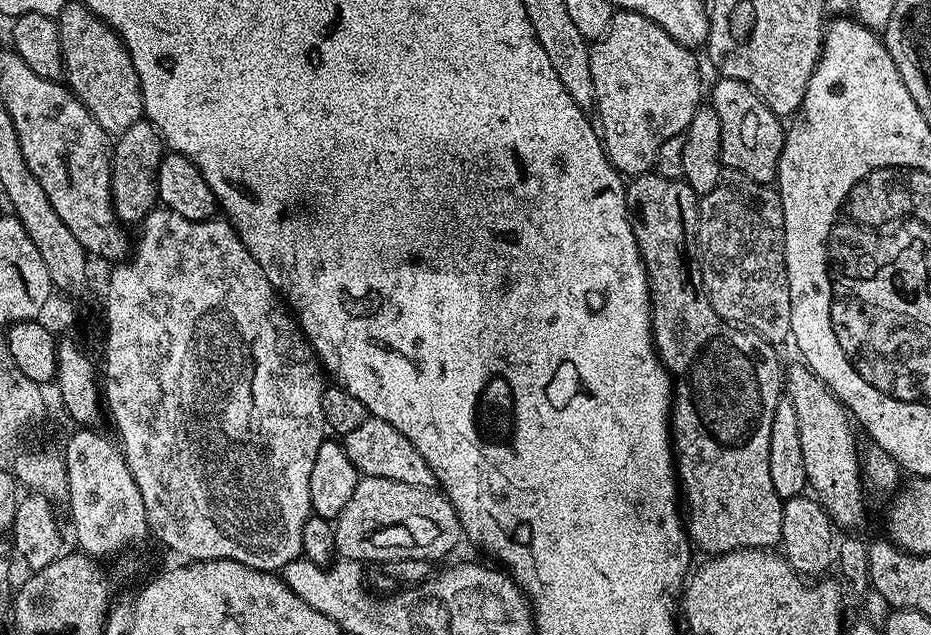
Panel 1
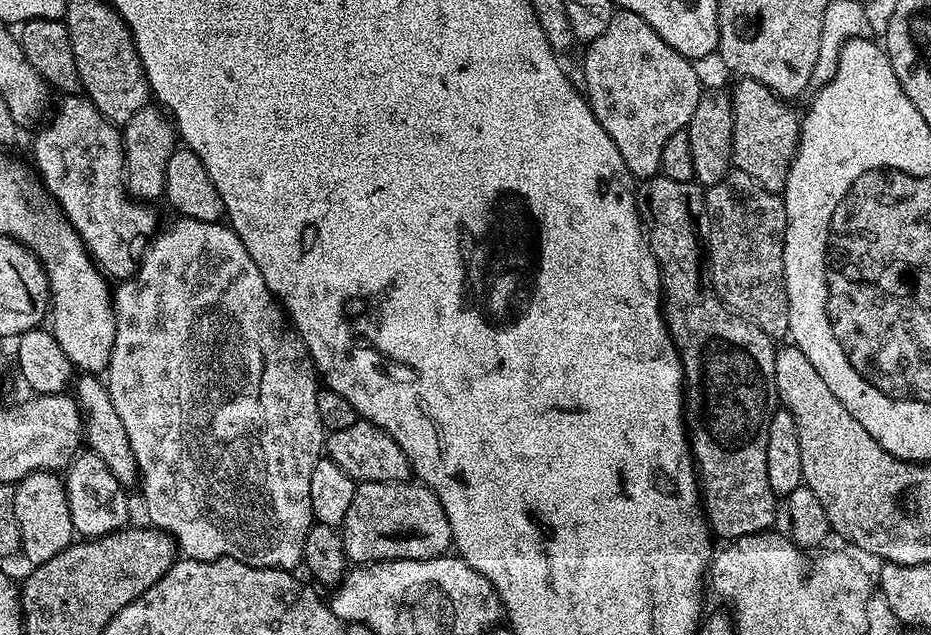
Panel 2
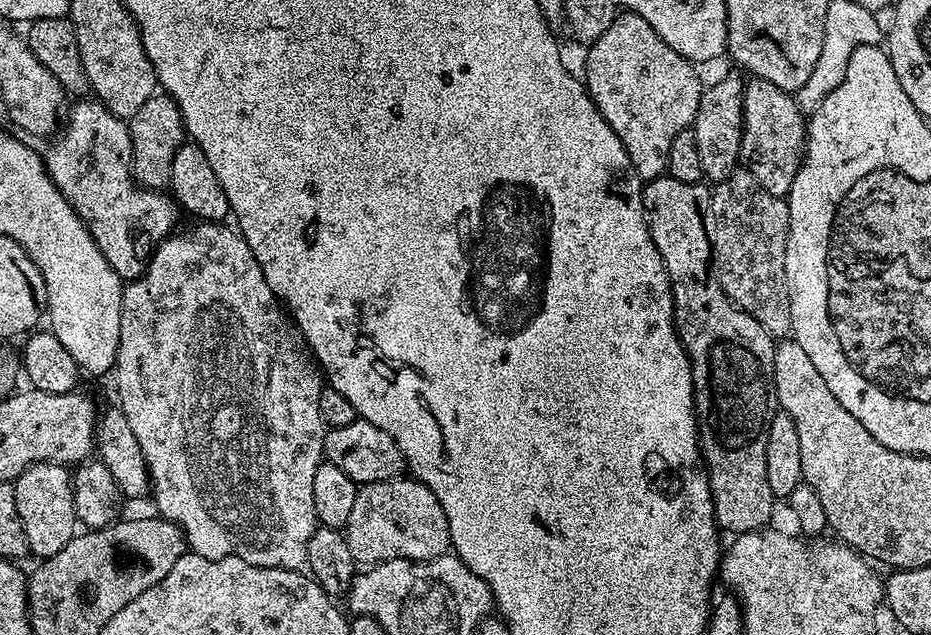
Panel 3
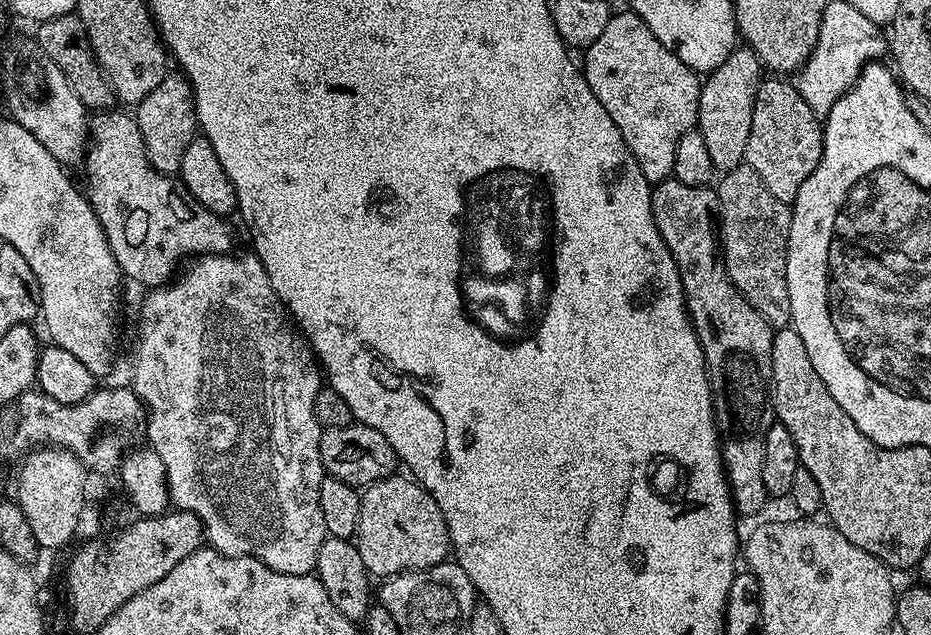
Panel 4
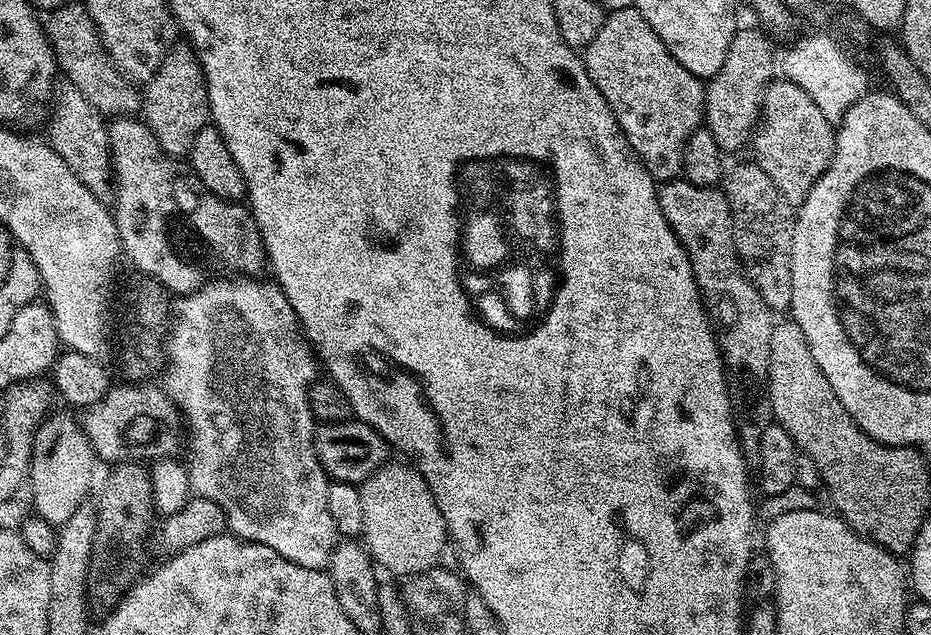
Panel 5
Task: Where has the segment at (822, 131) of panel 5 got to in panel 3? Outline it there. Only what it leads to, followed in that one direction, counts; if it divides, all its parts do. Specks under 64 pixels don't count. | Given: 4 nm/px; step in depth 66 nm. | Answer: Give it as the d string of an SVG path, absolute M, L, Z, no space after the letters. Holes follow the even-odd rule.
M749 79L744 85L744 129L740 164L770 194L787 197L794 178L804 163L806 116L791 92L783 92L765 80Z

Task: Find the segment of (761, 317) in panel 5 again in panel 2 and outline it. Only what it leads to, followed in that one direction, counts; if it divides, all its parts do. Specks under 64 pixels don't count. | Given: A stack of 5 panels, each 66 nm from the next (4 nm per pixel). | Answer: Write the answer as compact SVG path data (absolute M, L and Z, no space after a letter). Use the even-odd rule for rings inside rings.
M657 174L639 181L635 193L636 213L660 267L664 325L668 327L668 337L680 356L680 369L684 372L684 426L700 485L704 518L709 529L724 542L769 531L775 525L772 523L776 520L778 504L774 490L770 490L770 477L766 475L766 437L770 435L770 418L778 407L774 382L777 345L773 337L736 315L706 287L702 275L702 241L694 216L692 220L692 200L701 199L701 189L695 183L674 182L674 178Z

